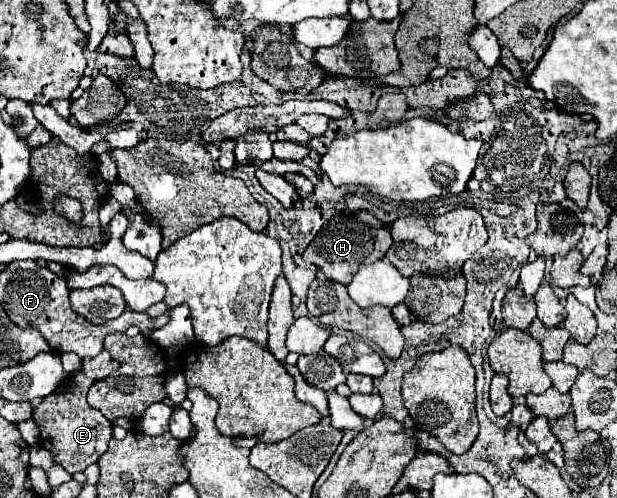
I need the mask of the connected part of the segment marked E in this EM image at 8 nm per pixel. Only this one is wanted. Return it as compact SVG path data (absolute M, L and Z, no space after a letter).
M102 349L100 355L84 359L82 369L76 375L68 377L56 389L58 393L44 397L42 403L34 409L32 419L40 427L40 445L50 449L56 463L60 463L70 475L74 475L76 471L84 471L88 465L96 463L100 455L108 449L108 441L112 439L112 423L98 409L92 409L88 405L86 395L96 381L106 379L114 369L118 369L118 365L120 363L114 361L106 349Z

